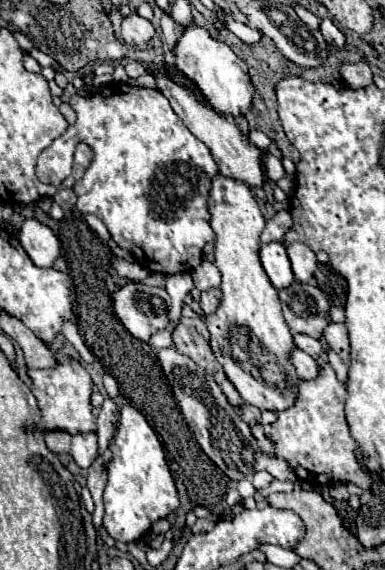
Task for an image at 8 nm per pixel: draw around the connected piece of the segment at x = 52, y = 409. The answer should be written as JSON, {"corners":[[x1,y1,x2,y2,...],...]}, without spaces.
{"corners":[[65,361,59,363,55,369,29,369,27,371,33,381,33,395,37,397,37,403,43,411,39,429,41,431,53,431,61,429,71,435,77,433,89,433,97,431,93,405,91,405,91,393,93,393,93,381,87,369,79,361]]}

